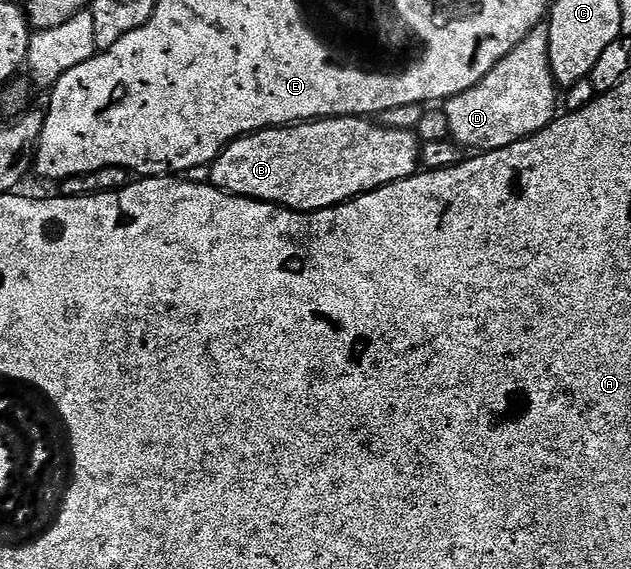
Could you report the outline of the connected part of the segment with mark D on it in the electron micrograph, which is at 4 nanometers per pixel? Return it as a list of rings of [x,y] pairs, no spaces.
[[[540,26],[533,29],[520,44],[515,45],[515,49],[512,52],[505,54],[505,58],[501,58],[501,62],[497,62],[497,66],[493,66],[493,70],[489,70],[489,74],[485,74],[485,78],[481,78],[481,82],[477,82],[477,86],[473,86],[456,96],[450,96],[442,105],[445,118],[449,118],[450,139],[454,140],[464,150],[475,148],[471,150],[474,150],[476,153],[492,152],[493,150],[501,150],[505,146],[513,146],[513,142],[521,142],[525,138],[537,134],[542,128],[549,126],[552,120],[556,119],[557,111],[555,112],[555,104],[557,108],[557,96],[555,100],[555,91],[557,91],[557,85],[551,73],[551,59],[549,58],[549,30],[545,26]]]

